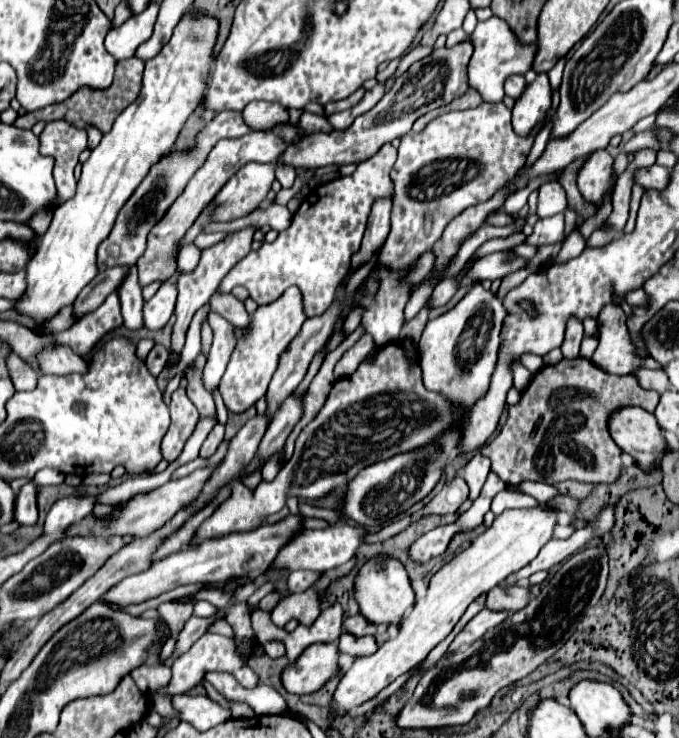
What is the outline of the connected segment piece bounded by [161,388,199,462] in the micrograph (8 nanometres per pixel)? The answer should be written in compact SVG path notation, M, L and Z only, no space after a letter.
M177 388L173 392L169 412L171 412L171 426L161 442L161 454L163 454L163 460L173 462L179 458L185 442L193 434L199 422L199 412L195 404L187 398L185 388Z

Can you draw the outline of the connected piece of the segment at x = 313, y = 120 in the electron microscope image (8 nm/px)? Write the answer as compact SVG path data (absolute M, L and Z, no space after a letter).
M303 112L301 116L301 126L307 130L307 132L331 132L333 126L329 124L327 118L319 116L319 114L309 114L309 112Z

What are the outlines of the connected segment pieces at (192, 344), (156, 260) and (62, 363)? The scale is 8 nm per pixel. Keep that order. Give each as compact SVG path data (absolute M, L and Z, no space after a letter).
M205 304L205 306L197 312L197 316L193 318L193 322L191 322L191 326L189 326L189 332L187 332L185 348L183 348L183 352L181 352L181 360L179 360L179 364L175 366L173 372L181 374L181 370L199 356L199 352L201 352L201 326L203 326L203 322L207 320L209 312L211 312L211 304Z
M257 132L257 134L245 134L237 140L219 140L219 144L209 152L205 164L195 172L193 180L185 186L185 192L171 204L169 212L153 226L149 232L147 248L143 256L137 260L139 270L139 284L149 286L153 282L165 282L171 278L177 270L177 256L179 256L179 244L185 238L185 232L193 226L197 216L203 212L203 208L215 198L215 194L227 184L227 180L247 162L277 162L277 156L287 148L285 140L277 140L273 132Z
M45 348L41 356L37 356L37 362L41 364L41 374L55 374L65 376L73 372L87 372L87 360L71 352L71 348Z

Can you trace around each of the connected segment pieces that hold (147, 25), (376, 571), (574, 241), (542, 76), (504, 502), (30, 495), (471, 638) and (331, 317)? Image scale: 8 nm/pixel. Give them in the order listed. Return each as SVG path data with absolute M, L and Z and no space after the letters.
M151 4L145 12L131 16L125 24L111 28L111 32L105 38L105 48L115 60L127 60L135 54L139 44L143 44L151 32L157 18L159 6Z
M379 554L367 560L355 574L353 588L355 588L355 600L359 604L359 612L373 624L383 624L383 622L399 624L403 618L403 610L415 604L415 592L411 588L403 564L389 554Z
M573 230L571 236L563 242L563 248L561 248L561 252L557 254L557 258L553 260L553 264L565 264L567 260L579 256L579 254L583 252L583 248L585 248L585 240L581 238L581 234L579 234L577 230Z
M545 72L535 74L525 92L515 100L513 106L513 130L519 136L527 136L535 124L545 118L551 106L551 86Z
M503 490L503 492L499 492L499 494L493 498L493 502L491 502L491 512L493 512L493 514L501 514L501 512L507 510L507 508L535 508L535 506L537 506L537 500L533 500L533 498L527 496L527 494L521 494L521 498L519 498L519 494Z
M27 482L21 486L13 510L15 510L13 522L17 522L17 524L35 524L37 522L37 492L35 492L33 482Z
M483 608L479 614L475 614L469 624L455 636L449 652L455 652L461 644L473 644L475 640L479 640L487 630L495 628L497 624L501 624L507 618L507 612L491 612L487 608Z
M339 300L337 304L333 304L333 308L327 308L321 316L315 316L315 318L305 320L301 332L297 334L297 340L293 340L293 344L289 344L289 348L285 350L285 356L281 356L281 364L277 366L277 372L273 374L273 380L271 380L269 390L267 390L267 398L269 398L269 408L267 408L267 412L269 412L271 418L273 418L275 410L277 410L277 406L285 400L285 396L289 396L289 394L301 384L301 380L305 378L311 358L313 358L315 352L323 346L323 342L327 340L327 336L331 334L333 324L335 324L337 318L339 318L339 312L341 312L341 300Z

